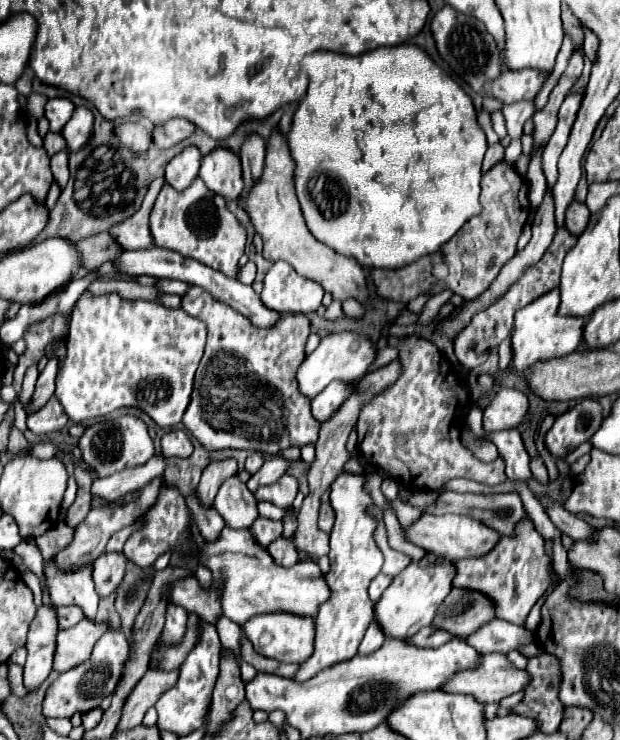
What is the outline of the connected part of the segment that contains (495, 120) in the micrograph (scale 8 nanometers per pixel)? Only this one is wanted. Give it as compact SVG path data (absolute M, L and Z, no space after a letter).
M501 111L491 113L491 125L493 125L493 131L495 131L501 139L503 139L503 137L507 137L507 129L505 129L505 121L503 121Z

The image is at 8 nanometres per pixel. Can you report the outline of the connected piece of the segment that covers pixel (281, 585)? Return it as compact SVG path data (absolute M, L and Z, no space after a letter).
M225 527L217 543L207 543L203 547L199 559L211 569L213 581L221 585L223 615L237 625L245 625L247 619L255 615L275 611L317 619L319 607L331 595L317 563L297 563L285 569L273 563L267 549L257 545L247 529L233 531Z

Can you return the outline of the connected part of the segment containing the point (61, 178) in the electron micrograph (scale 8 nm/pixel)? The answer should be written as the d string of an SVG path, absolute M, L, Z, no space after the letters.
M61 151L57 155L51 157L51 173L55 177L55 181L59 183L59 187L67 185L69 179L69 167L67 167L67 151Z

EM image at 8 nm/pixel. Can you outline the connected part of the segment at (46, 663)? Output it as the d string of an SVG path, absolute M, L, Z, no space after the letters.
M41 605L29 627L29 637L27 637L27 663L23 667L23 685L27 693L37 691L39 685L51 673L57 631L59 627L57 627L55 607Z

